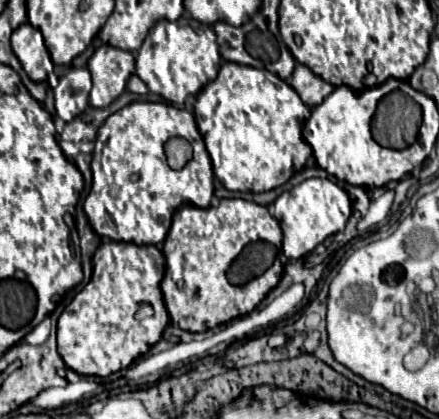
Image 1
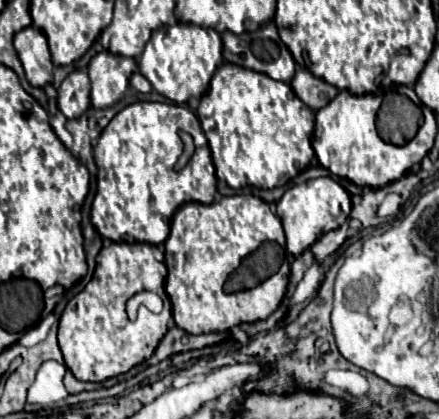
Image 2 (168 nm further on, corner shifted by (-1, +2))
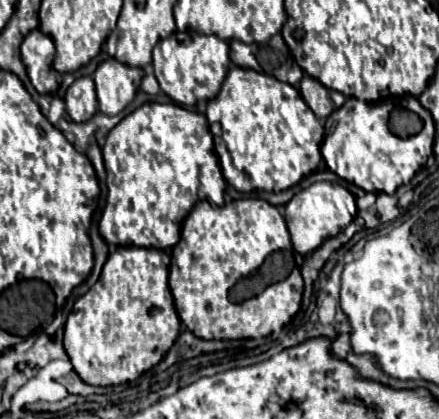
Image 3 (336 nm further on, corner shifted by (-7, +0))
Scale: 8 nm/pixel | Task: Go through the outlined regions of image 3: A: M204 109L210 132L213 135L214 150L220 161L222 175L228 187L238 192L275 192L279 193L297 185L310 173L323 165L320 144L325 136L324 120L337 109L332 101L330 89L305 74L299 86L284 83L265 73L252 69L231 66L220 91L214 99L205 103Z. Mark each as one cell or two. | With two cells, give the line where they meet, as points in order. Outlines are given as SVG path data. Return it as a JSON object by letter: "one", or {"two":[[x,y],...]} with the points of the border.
{"A":{"two":[[299,86],[300,96],[311,111],[323,121]]}}

